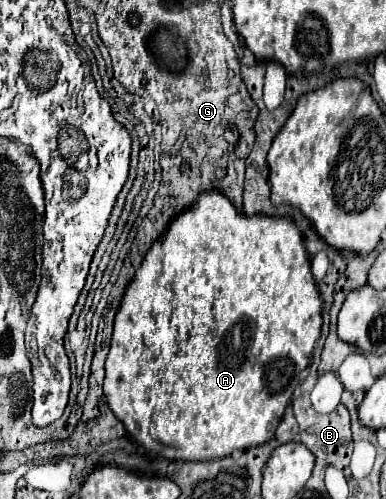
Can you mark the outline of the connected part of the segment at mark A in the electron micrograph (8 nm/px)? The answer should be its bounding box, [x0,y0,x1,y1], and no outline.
[104,189,322,461]

